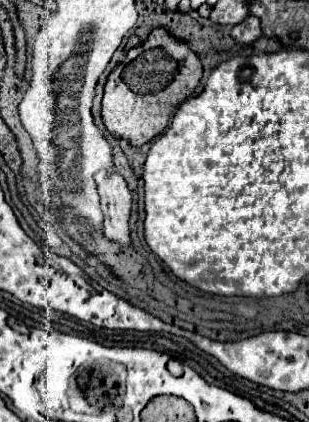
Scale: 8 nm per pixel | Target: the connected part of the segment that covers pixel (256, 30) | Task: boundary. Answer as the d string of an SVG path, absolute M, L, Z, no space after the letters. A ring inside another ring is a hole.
M247 17L243 23L239 23L239 25L235 25L233 29L231 29L231 37L237 41L237 43L253 43L253 41L257 41L259 37L263 35L263 31L261 31L261 21L257 19L257 17Z

